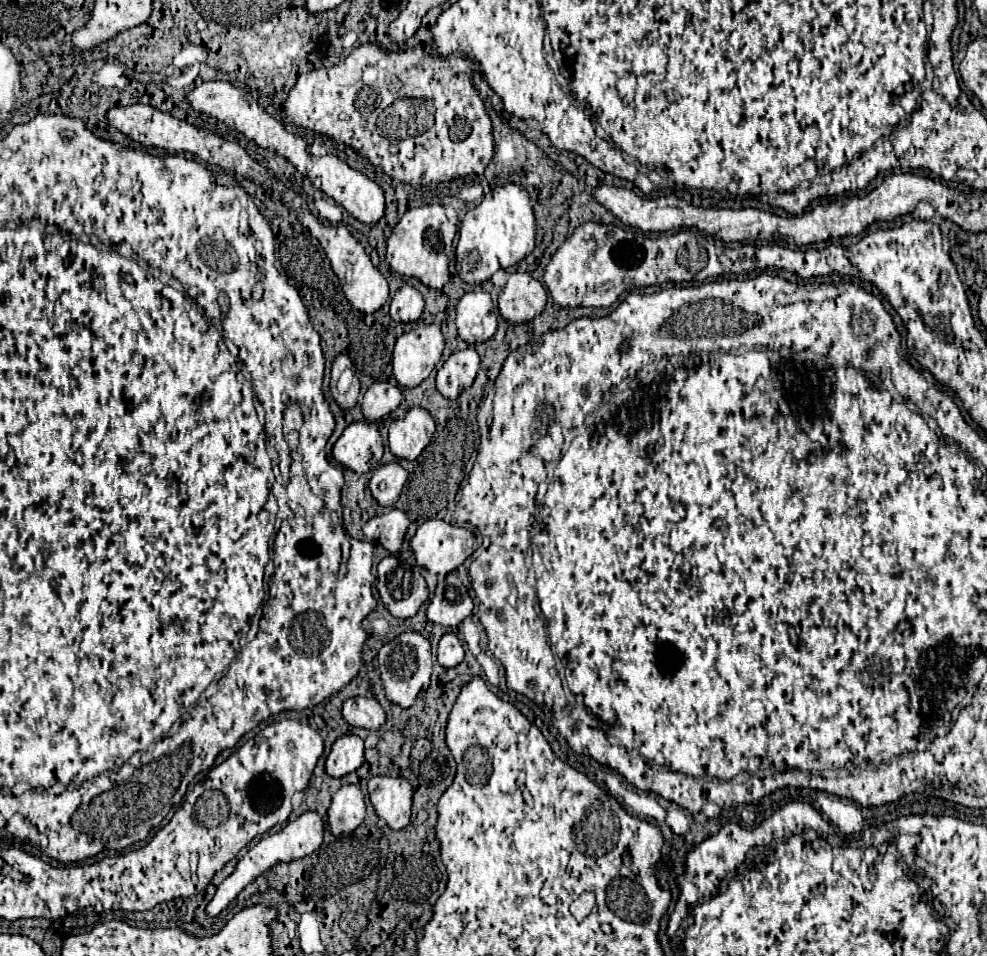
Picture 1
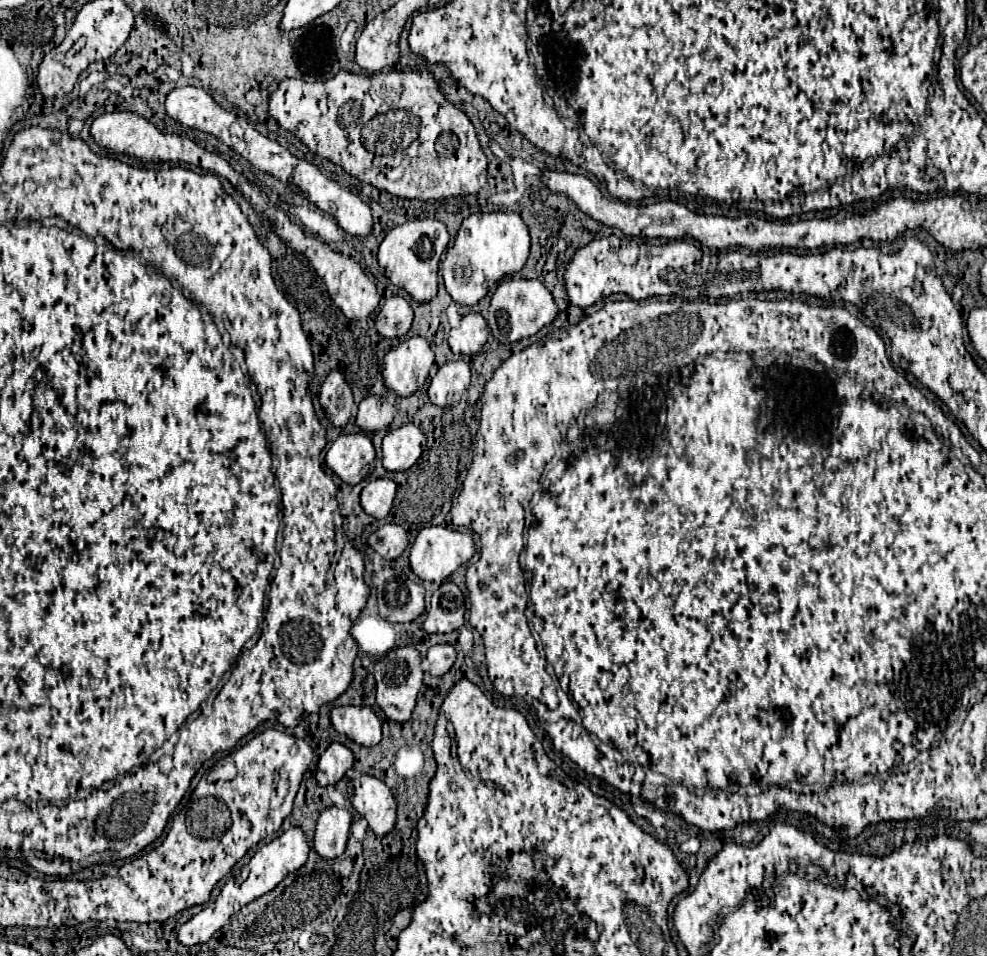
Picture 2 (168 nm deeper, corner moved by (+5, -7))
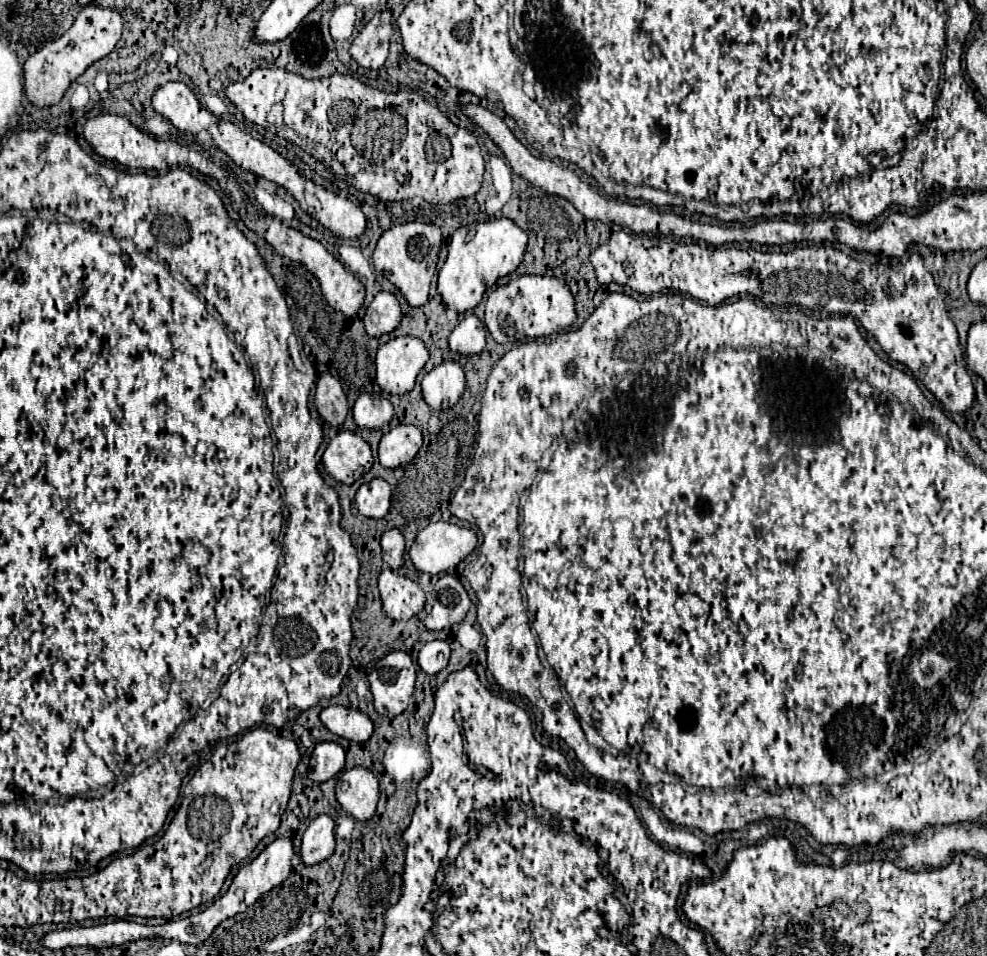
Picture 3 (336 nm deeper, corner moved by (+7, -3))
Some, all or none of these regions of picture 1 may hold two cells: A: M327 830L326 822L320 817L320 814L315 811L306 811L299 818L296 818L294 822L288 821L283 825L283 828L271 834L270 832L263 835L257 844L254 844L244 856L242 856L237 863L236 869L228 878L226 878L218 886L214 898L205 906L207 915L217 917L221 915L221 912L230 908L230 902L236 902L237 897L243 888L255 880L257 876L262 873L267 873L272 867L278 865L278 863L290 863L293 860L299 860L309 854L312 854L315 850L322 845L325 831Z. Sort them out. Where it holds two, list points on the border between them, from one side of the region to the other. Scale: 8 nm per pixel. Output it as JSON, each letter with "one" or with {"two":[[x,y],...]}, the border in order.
{"A":"one"}

